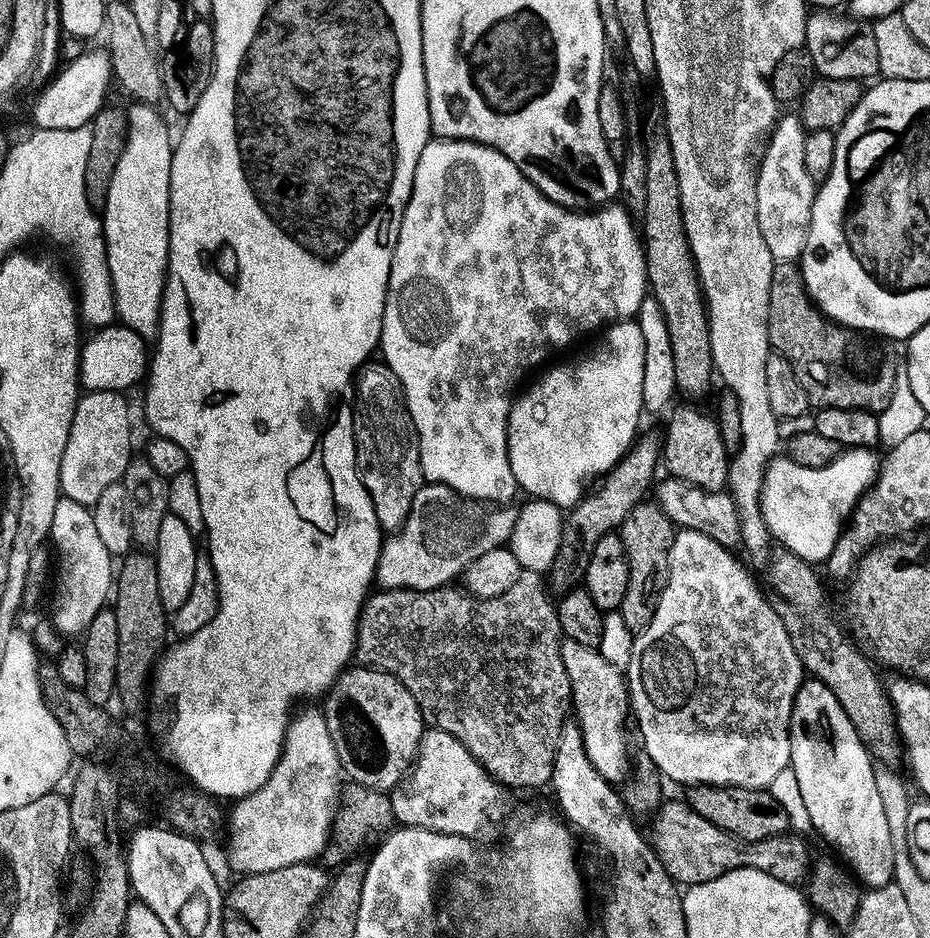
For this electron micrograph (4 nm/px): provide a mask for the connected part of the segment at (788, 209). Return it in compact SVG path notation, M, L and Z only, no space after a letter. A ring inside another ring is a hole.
M781 115L767 137L766 147L758 160L756 174L758 230L762 230L762 238L770 249L773 261L780 263L781 260L784 266L799 261L806 246L810 214L818 187L810 178L810 174L806 174L805 135L806 129L799 115Z

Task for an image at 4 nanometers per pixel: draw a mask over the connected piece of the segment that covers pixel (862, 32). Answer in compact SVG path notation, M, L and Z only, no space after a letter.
M815 10L807 13L804 47L812 56L817 73L823 79L846 78L868 82L879 73L878 47L871 23L853 19L848 14L839 16L836 10Z

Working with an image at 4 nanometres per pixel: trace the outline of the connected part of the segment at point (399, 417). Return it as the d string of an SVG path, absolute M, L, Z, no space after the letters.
M383 362L365 363L354 380L354 403L352 405L352 433L356 447L356 468L360 472L362 486L370 494L374 502L374 514L378 514L378 522L385 533L396 532L406 522L410 514L410 506L414 494L424 485L424 471L420 465L420 439L414 426L414 418L410 418L408 403L404 397L402 382L398 382L398 374L390 370Z

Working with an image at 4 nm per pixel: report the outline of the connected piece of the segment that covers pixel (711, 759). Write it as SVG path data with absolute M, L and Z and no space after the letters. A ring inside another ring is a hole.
M689 528L677 531L676 541L670 550L670 566L668 581L660 595L658 606L654 610L654 618L650 618L650 626L642 630L633 639L630 662L626 669L628 682L628 698L630 712L634 724L640 727L639 743L655 762L660 774L683 786L693 784L718 785L720 787L738 787L744 789L767 789L771 787L775 775L790 766L790 726L791 710L795 696L806 679L804 666L801 664L794 646L790 642L790 634L786 634L786 626L782 626L780 616L772 609L771 599L760 593L756 580L735 560L733 553L724 548L714 538Z

